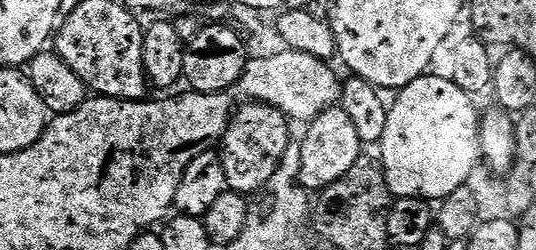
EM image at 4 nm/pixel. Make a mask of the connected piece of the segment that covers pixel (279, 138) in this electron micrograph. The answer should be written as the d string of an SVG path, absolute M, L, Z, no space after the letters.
M245 103L234 112L219 146L221 165L225 168L225 183L232 192L256 194L261 191L256 189L263 188L276 175L289 149L289 125L290 118L274 105Z

